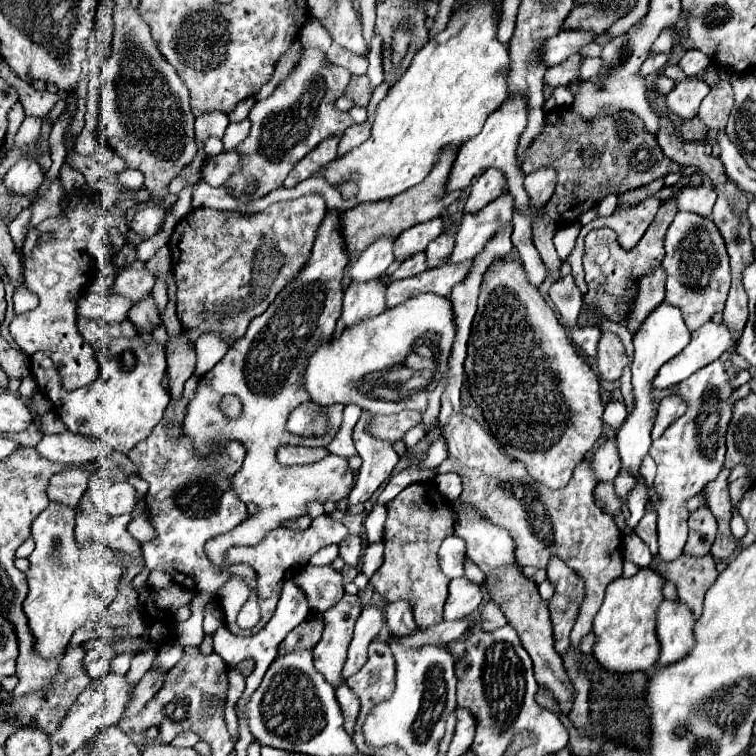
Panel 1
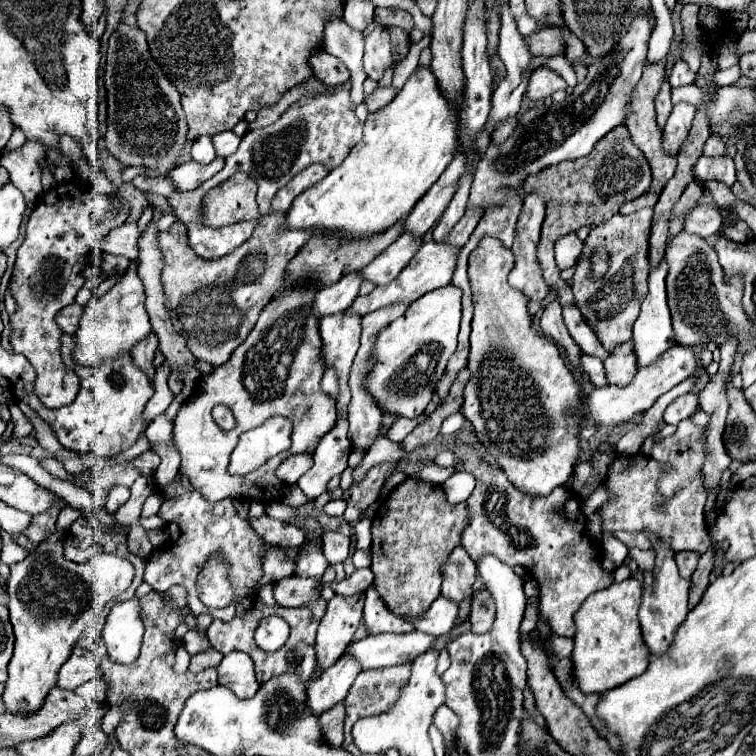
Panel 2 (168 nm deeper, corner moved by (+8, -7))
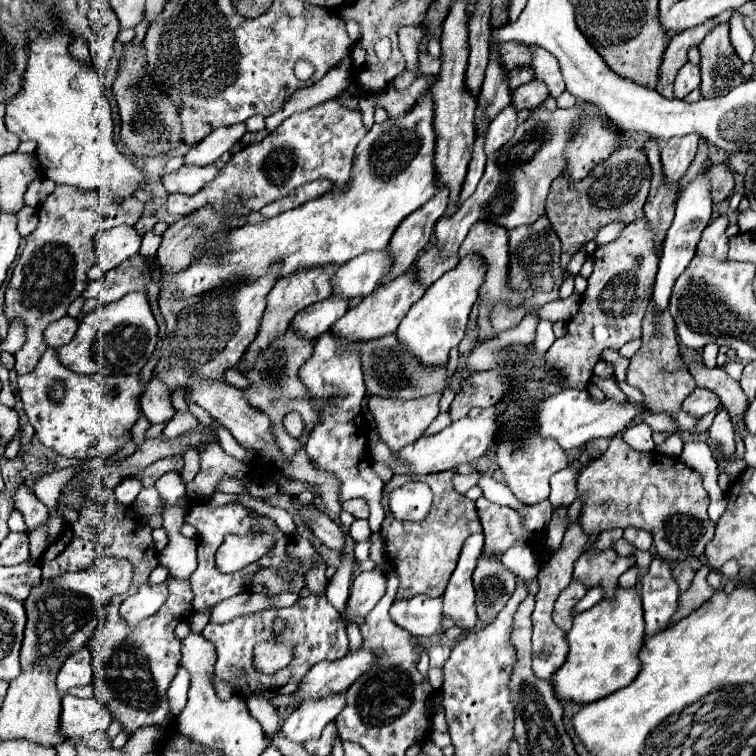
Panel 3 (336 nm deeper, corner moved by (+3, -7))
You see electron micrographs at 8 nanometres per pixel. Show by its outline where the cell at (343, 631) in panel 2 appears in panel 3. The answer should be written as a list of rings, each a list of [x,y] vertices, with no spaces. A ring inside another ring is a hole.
[[[370,570],[370,572],[358,574],[350,588],[350,600],[348,600],[344,620],[352,620],[352,622],[362,620],[362,616],[366,616],[380,602],[384,592],[386,592],[384,572]]]

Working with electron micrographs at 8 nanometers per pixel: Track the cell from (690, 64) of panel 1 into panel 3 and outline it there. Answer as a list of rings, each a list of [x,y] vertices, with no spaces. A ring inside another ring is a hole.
[[[686,64],[680,68],[676,80],[674,80],[674,96],[676,98],[684,98],[688,96],[692,90],[696,90],[700,86],[700,66],[696,64]]]

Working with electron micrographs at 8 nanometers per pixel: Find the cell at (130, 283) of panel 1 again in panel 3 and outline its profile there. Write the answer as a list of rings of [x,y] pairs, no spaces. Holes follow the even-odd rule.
[[[130,292],[126,294],[122,300],[106,304],[106,306],[98,306],[96,310],[92,310],[90,314],[86,314],[82,318],[82,322],[78,324],[78,332],[74,334],[74,338],[58,348],[58,360],[64,368],[76,372],[76,374],[140,374],[140,370],[144,368],[144,364],[150,360],[154,348],[158,342],[158,324],[150,312],[150,302],[146,294],[140,292]]]

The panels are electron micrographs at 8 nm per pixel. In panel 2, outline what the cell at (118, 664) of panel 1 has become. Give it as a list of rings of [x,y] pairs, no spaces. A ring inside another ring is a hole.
[[[95,678],[87,684],[83,684],[79,690],[75,690],[87,704],[97,702],[97,704],[107,704],[107,682],[103,678]]]

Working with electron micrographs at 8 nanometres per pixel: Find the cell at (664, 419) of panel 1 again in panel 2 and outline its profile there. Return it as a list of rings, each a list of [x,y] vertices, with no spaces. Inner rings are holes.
[[[685,394],[679,396],[673,404],[669,404],[669,408],[663,414],[665,424],[679,424],[683,418],[689,418],[693,412],[697,410],[697,394]]]

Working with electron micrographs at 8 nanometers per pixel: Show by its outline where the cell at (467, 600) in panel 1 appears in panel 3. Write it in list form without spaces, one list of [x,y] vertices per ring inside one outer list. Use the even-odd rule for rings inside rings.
[[[424,594],[396,600],[390,608],[390,618],[412,636],[432,636],[442,626],[442,600]]]

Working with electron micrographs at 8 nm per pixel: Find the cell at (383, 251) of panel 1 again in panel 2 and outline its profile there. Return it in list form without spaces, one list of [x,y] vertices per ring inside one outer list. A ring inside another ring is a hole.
[[[357,270],[357,272],[347,274],[339,282],[321,288],[317,292],[315,304],[313,304],[317,314],[319,316],[329,316],[329,314],[347,310],[353,304],[353,300],[357,298],[361,284],[363,284],[363,278],[361,278],[361,272]]]

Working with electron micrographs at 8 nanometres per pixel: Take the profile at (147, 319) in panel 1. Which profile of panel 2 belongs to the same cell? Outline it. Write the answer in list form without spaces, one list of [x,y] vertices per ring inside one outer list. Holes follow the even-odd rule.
[[[149,334],[147,338],[143,338],[139,344],[135,344],[131,348],[131,356],[133,356],[133,362],[149,376],[153,378],[155,374],[155,368],[153,368],[153,356],[155,356],[155,350],[157,350],[157,336],[155,334]]]

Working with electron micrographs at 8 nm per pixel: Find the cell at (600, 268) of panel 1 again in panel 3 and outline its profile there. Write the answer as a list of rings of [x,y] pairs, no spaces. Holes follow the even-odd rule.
[[[726,164],[710,166],[710,180],[712,180],[712,196],[716,204],[732,196],[734,172]]]

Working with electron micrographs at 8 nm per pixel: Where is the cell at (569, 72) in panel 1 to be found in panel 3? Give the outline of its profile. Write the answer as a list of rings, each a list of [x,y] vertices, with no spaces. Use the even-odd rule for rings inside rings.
[[[532,80],[528,84],[518,86],[512,92],[512,106],[520,112],[524,108],[536,108],[548,98],[548,88],[546,84],[540,84],[538,80]]]

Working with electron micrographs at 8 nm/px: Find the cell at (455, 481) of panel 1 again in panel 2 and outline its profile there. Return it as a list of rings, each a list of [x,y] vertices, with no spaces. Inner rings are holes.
[[[455,472],[455,474],[451,474],[449,480],[445,480],[441,484],[441,488],[443,488],[445,496],[447,496],[447,502],[457,504],[457,502],[465,502],[467,500],[467,496],[475,488],[475,480],[467,472]]]

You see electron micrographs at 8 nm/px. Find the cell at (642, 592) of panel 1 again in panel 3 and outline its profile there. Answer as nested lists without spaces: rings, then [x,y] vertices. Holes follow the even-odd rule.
[[[618,588],[614,600],[602,600],[574,616],[566,642],[570,648],[568,658],[552,676],[554,694],[560,702],[590,704],[626,688],[640,672],[638,652],[644,644],[644,618],[638,592]]]

